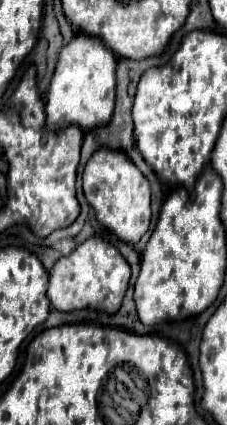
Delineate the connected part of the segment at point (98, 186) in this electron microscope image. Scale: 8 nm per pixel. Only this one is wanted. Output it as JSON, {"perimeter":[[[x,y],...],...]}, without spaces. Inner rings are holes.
{"perimeter":[[[101,147],[101,151],[95,151],[83,171],[83,191],[85,197],[89,201],[89,205],[95,209],[97,221],[107,227],[113,235],[117,235],[121,241],[127,243],[137,243],[141,239],[141,235],[149,229],[149,221],[151,221],[151,187],[149,181],[145,179],[145,175],[137,169],[135,163],[129,163],[129,157],[123,151],[105,151],[105,147]]]}

